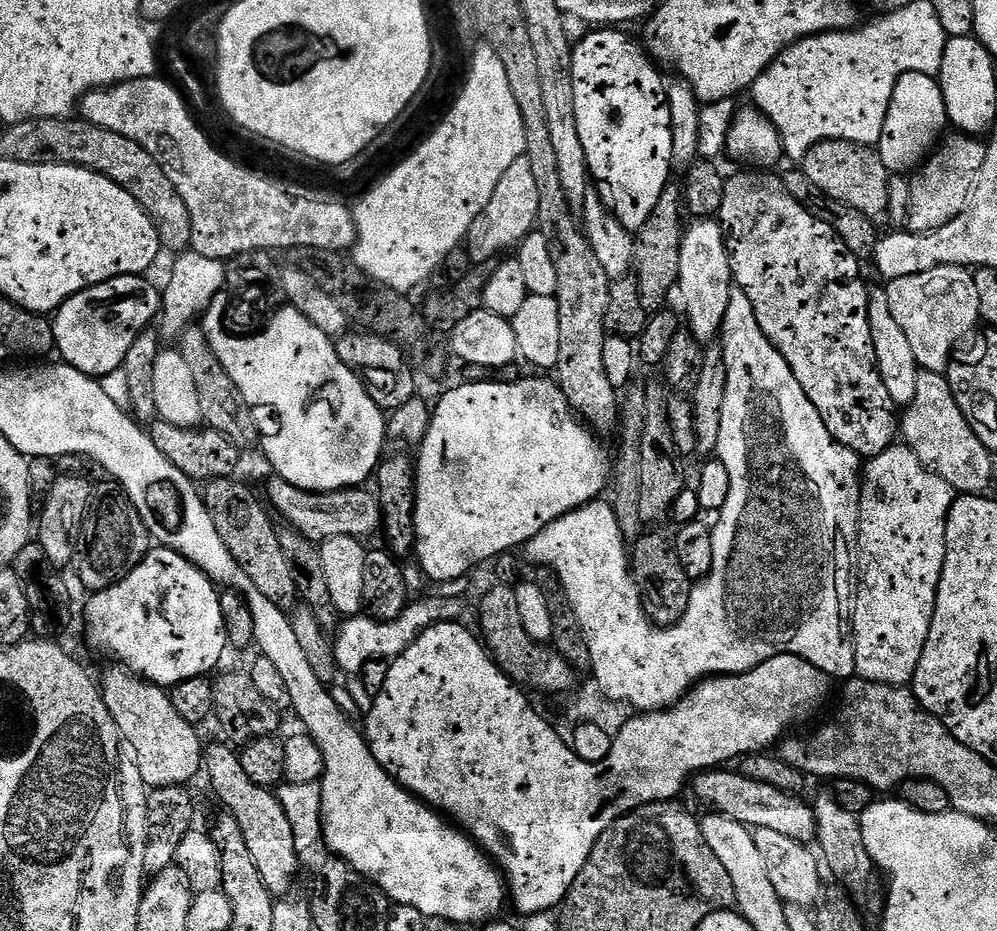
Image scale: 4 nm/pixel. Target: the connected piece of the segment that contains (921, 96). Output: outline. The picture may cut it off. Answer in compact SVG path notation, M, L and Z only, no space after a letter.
M904 72L894 86L890 110L886 110L886 122L882 126L882 138L878 145L880 157L889 173L908 174L919 169L945 135L944 128L948 127L948 111L939 79L917 72Z

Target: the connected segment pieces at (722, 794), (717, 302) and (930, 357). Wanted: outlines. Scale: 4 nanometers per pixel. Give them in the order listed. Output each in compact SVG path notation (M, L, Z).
M723 767L714 768L699 773L691 781L690 790L692 786L693 794L705 804L705 809L734 818L734 822L745 824L750 830L774 830L778 834L786 834L786 838L794 838L801 842L811 841L817 835L811 803L803 804L799 795L783 792L774 786L766 786L764 782L754 782L738 770L724 771L728 770Z
M712 218L697 219L683 229L680 238L680 261L678 262L678 293L684 303L687 331L699 342L708 342L719 333L726 318L726 306L730 306L730 290L734 286L728 246L724 243L724 230Z
M941 264L922 274L889 280L886 291L890 298L890 314L894 314L898 326L906 333L921 369L947 373L952 353L977 331L976 324L981 323L978 286L974 286L973 273L957 264Z

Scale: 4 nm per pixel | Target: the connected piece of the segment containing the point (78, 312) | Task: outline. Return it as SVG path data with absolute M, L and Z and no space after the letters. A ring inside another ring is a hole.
M143 275L119 276L101 284L95 284L93 288L74 294L63 306L56 309L52 320L52 333L56 339L55 351L64 355L61 356L63 363L93 378L121 371L126 358L126 350L134 346L134 338L138 338L138 334L151 325L148 323L151 320L153 323L160 314L161 289L155 288L150 281L144 279L148 278Z

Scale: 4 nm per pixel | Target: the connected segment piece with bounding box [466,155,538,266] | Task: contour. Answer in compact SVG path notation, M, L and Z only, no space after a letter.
M525 155L510 162L510 170L498 178L490 202L486 202L484 212L474 218L466 237L469 261L476 266L487 265L487 260L495 261L499 252L515 249L521 240L528 237L536 228L538 218L538 186L534 183L534 174L530 171L530 162Z

